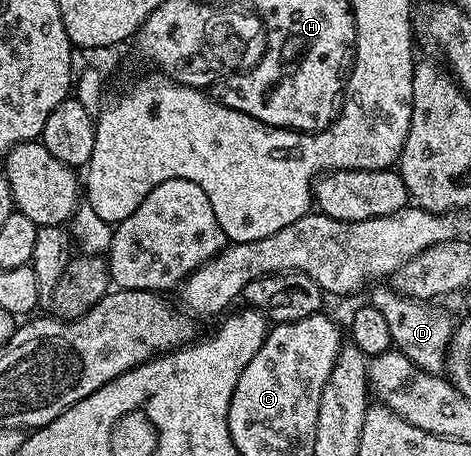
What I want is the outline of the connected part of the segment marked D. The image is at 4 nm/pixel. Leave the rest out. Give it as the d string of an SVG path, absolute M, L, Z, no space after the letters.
M379 284L375 288L369 302L379 309L381 316L385 316L389 324L392 347L409 360L413 360L417 368L430 374L442 375L447 365L447 345L451 343L453 333L453 321L451 322L450 316L439 304L432 304L421 298L410 298L408 294L401 294L390 285Z

